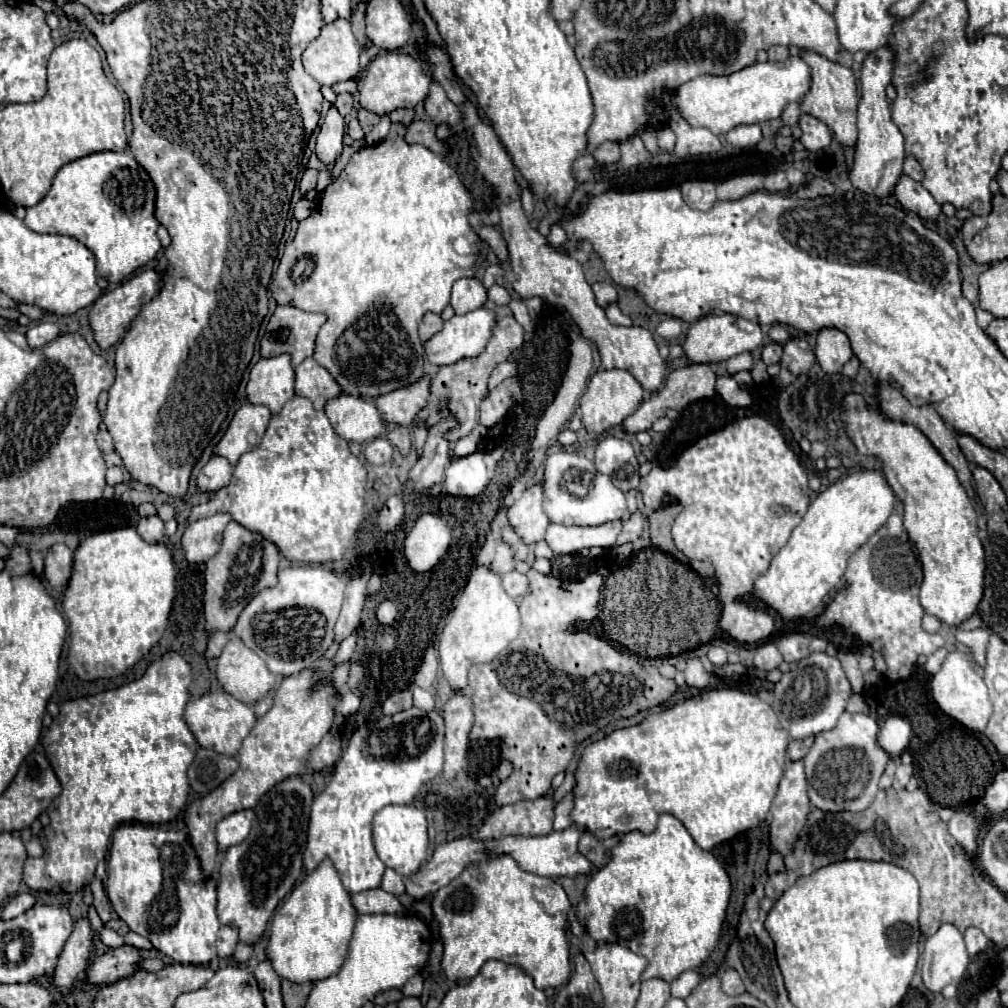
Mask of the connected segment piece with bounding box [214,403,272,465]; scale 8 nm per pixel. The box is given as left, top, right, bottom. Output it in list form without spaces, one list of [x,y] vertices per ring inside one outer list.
[[[244,403],[232,417],[228,431],[216,445],[214,453],[226,457],[232,465],[236,465],[242,453],[254,449],[262,441],[270,417],[272,413],[268,407]]]

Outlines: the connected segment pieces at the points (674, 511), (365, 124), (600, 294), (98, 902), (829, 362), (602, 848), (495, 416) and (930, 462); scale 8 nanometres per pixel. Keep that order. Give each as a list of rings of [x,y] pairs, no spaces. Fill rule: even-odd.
[[[670,505],[670,507],[662,507],[658,511],[654,511],[650,517],[648,517],[648,523],[650,523],[650,539],[652,539],[652,545],[658,547],[660,551],[664,553],[670,553],[672,557],[676,557],[678,561],[682,563],[690,563],[688,557],[684,557],[672,543],[672,537],[670,537],[670,527],[674,523],[674,519],[678,517],[678,513],[682,511],[680,505]]]
[[[360,109],[360,111],[358,111],[358,119],[360,119],[360,125],[362,125],[364,133],[370,133],[370,131],[372,131],[372,127],[380,121],[380,117],[378,117],[376,113],[366,111],[366,109]]]
[[[594,283],[592,291],[596,295],[596,301],[600,307],[606,307],[608,303],[616,301],[616,287],[608,285],[608,283]]]
[[[94,879],[94,881],[90,883],[90,889],[92,889],[92,893],[94,893],[94,907],[96,907],[102,923],[108,923],[108,921],[110,921],[110,901],[108,901],[108,897],[106,897],[106,893],[104,893],[102,881],[100,881],[100,879]]]
[[[822,329],[818,333],[814,351],[824,373],[840,373],[844,363],[848,363],[854,355],[846,333],[840,329]]]
[[[582,831],[580,835],[580,843],[578,843],[578,851],[596,867],[600,869],[608,859],[606,859],[606,849],[614,847],[618,843],[618,837],[610,837],[610,839],[598,839],[594,837],[590,831]]]
[[[506,379],[480,403],[480,425],[492,427],[494,423],[502,421],[512,405],[514,397],[510,395],[510,379]]]
[[[848,395],[844,399],[842,419],[858,451],[862,455],[876,455],[882,461],[888,485],[904,503],[904,527],[918,549],[924,571],[920,587],[924,611],[946,625],[962,625],[978,611],[982,601],[986,561],[978,539],[974,507],[958,483],[954,469],[914,425],[874,413],[860,395]]]

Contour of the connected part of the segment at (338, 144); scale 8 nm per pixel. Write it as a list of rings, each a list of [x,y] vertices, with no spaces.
[[[330,107],[316,141],[316,155],[322,163],[332,165],[338,161],[344,149],[344,133],[346,133],[344,119],[338,115],[334,107]]]

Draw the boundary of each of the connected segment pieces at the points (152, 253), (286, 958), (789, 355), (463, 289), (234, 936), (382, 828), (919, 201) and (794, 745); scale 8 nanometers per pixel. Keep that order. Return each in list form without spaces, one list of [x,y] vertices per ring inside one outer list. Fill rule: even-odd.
[[[98,151],[64,165],[56,173],[48,195],[38,205],[26,209],[24,221],[36,233],[58,233],[78,239],[94,253],[98,273],[112,283],[120,283],[126,277],[130,277],[136,269],[152,261],[160,251],[160,241],[156,237],[158,221],[154,217],[154,201],[154,185],[148,173],[136,163],[136,159],[130,153]]]
[[[324,859],[312,873],[294,887],[290,897],[276,909],[266,957],[280,979],[292,983],[314,983],[338,973],[352,939],[356,911],[350,903],[350,895],[342,887],[342,881],[330,859]]]
[[[790,339],[784,345],[784,355],[780,359],[780,365],[800,375],[800,373],[806,373],[814,365],[814,361],[816,361],[814,351],[804,339]]]
[[[458,279],[452,287],[452,301],[456,315],[466,315],[486,303],[486,291],[478,279]]]
[[[222,925],[218,929],[218,957],[230,957],[238,945],[238,929],[232,925]]]
[[[386,805],[384,809],[380,809],[372,821],[372,839],[380,861],[400,875],[414,875],[418,867],[426,861],[428,851],[426,827],[428,827],[426,815],[414,805]]]
[[[902,175],[902,179],[898,181],[894,195],[906,211],[916,213],[924,221],[938,221],[938,217],[942,215],[942,207],[934,201],[934,197],[918,181],[906,175]]]
[[[812,735],[806,737],[806,739],[792,739],[790,745],[788,745],[788,757],[790,757],[790,761],[804,759],[806,753],[810,751],[812,743],[814,743],[814,737],[812,737]]]

